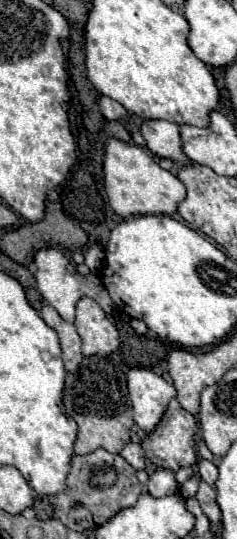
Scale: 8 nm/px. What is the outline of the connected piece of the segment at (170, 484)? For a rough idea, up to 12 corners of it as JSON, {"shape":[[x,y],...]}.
{"shape":[[155,470],[147,482],[147,492],[163,498],[177,492],[171,470]]}

